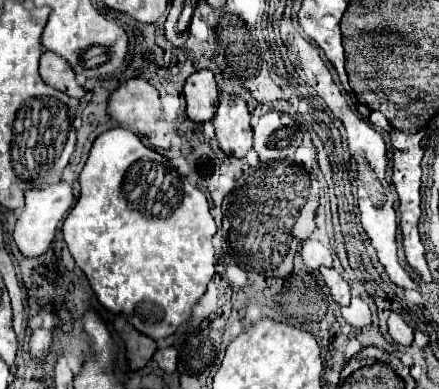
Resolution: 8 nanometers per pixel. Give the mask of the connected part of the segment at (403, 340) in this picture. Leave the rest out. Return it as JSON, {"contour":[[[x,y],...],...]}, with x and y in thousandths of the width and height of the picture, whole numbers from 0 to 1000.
{"contour":[[[891,807],[882,833],[886,833],[886,859],[904,884],[932,889],[941,879],[941,843],[909,807]]]}

